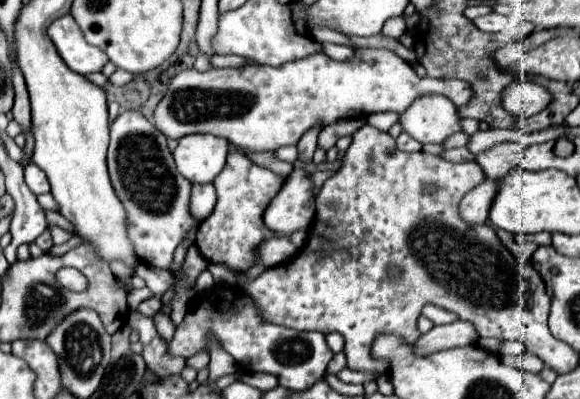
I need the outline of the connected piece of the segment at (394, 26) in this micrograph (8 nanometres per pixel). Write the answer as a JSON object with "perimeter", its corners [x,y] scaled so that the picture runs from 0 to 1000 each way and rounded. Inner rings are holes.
{"perimeter":[[[678,43],[678,48],[671,48],[671,53],[660,63],[660,73],[657,73],[657,88],[674,93],[674,98],[688,98],[695,83],[698,83],[698,53],[695,53],[695,43]]]}

